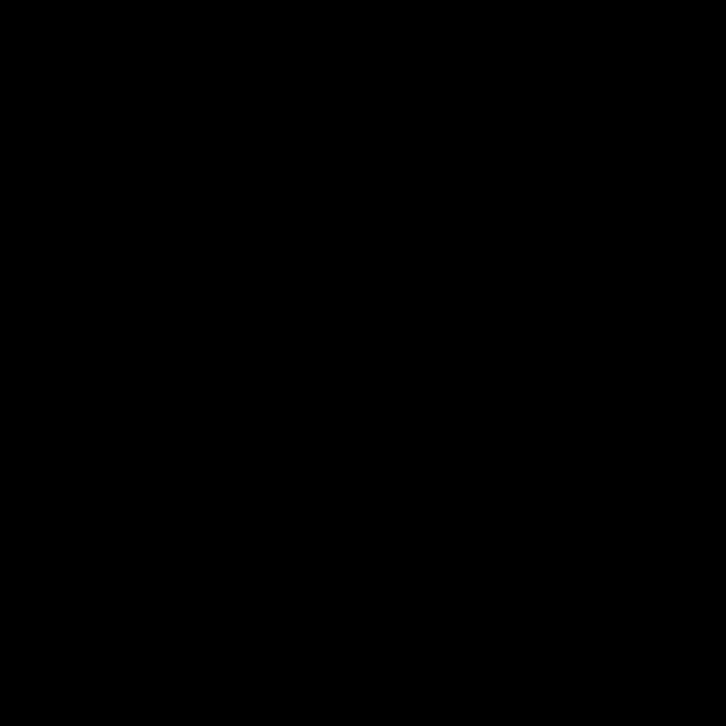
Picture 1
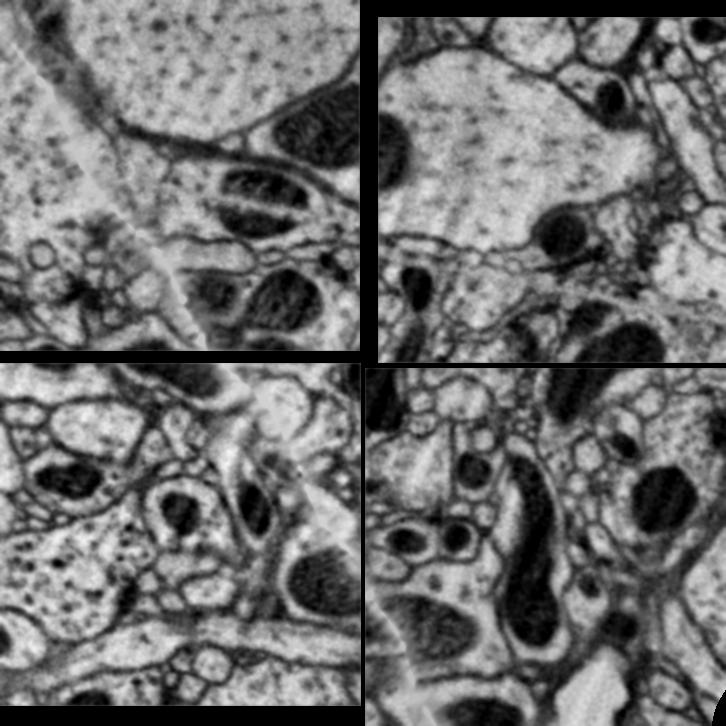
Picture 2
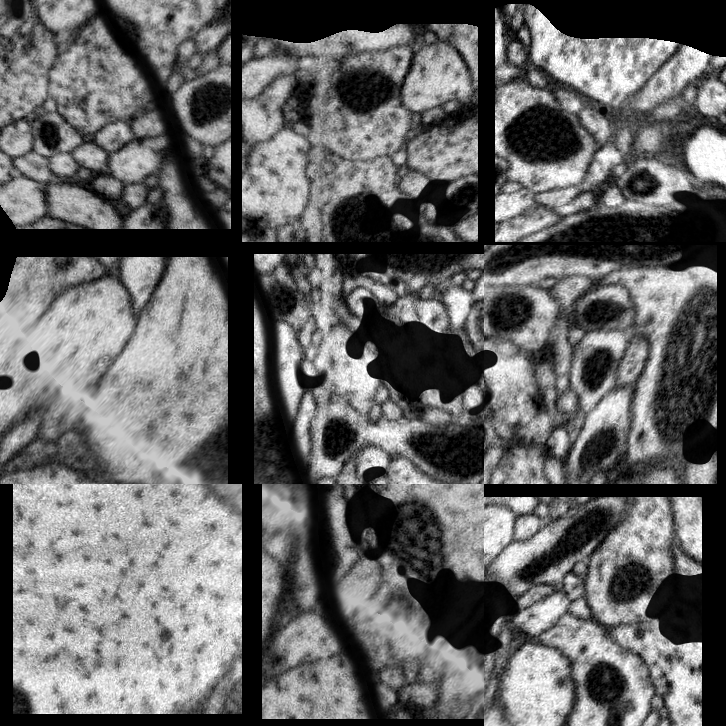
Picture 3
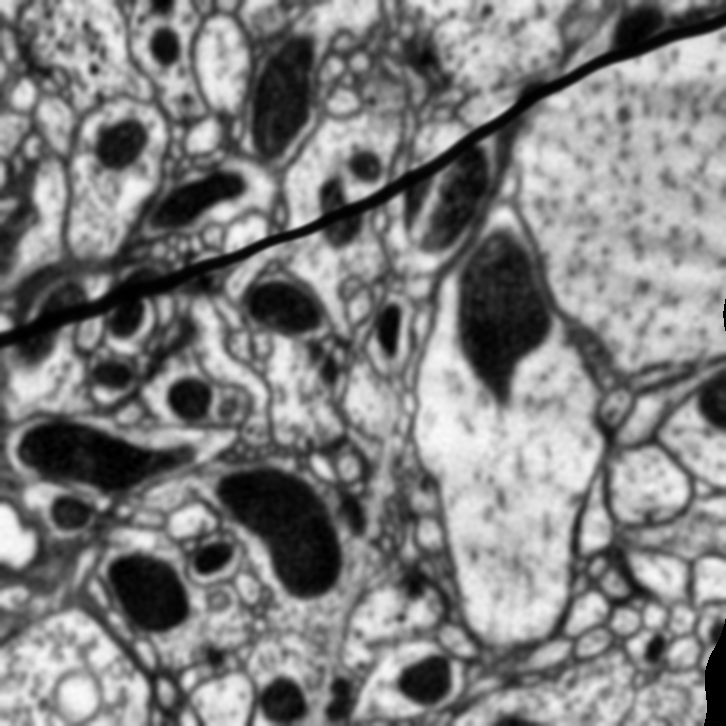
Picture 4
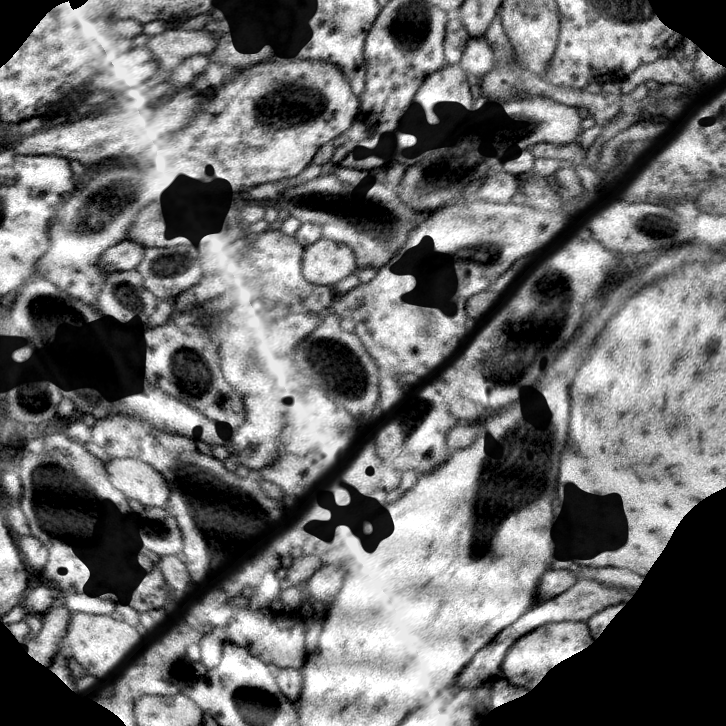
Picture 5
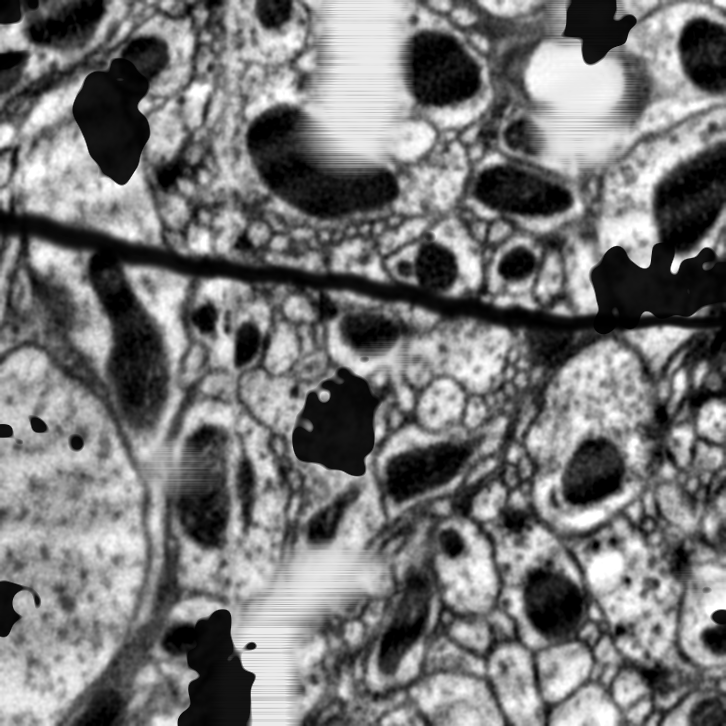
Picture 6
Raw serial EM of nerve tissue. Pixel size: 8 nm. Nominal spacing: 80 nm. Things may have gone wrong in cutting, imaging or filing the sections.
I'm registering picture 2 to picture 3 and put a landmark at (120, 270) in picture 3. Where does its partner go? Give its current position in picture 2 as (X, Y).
(583, 51)

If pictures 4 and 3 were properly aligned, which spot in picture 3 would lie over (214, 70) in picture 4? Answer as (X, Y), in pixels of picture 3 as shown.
(535, 679)

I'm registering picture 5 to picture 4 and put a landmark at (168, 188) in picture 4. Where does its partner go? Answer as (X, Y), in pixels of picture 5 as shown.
(303, 170)

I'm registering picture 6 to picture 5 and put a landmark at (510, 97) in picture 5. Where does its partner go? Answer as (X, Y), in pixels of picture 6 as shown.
(431, 645)

